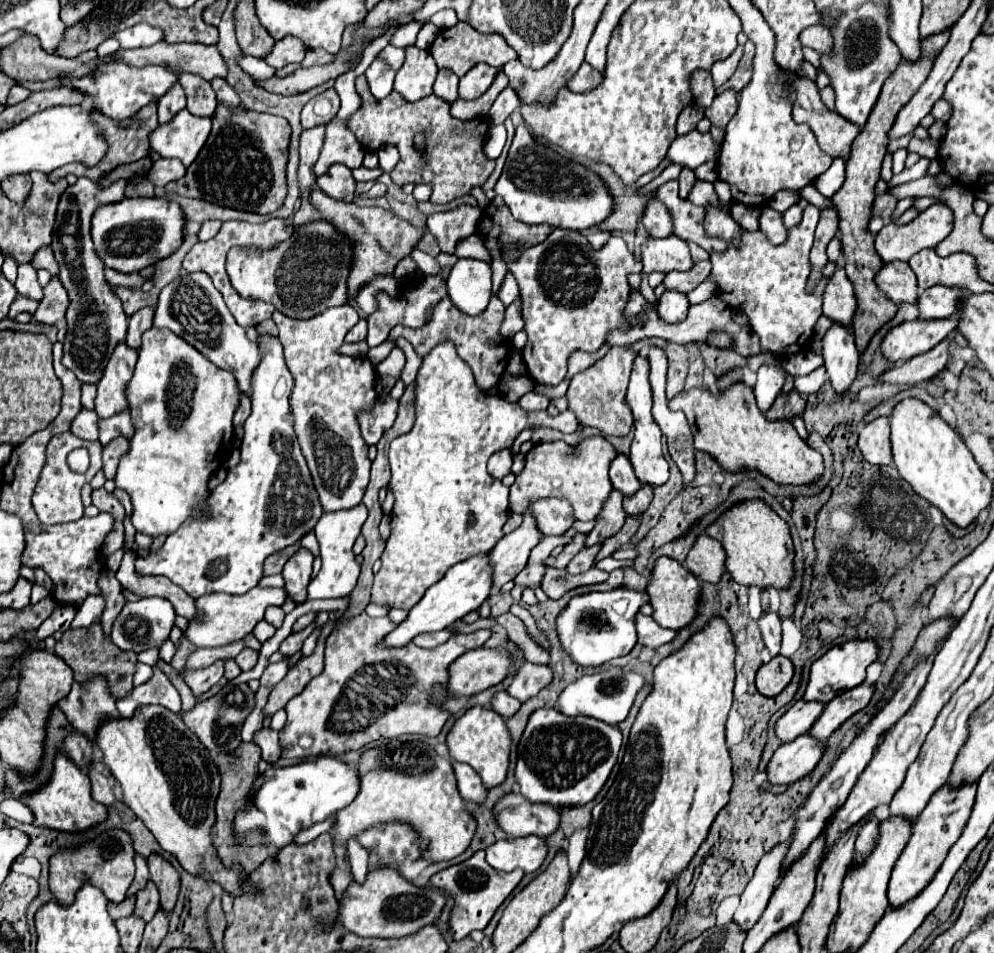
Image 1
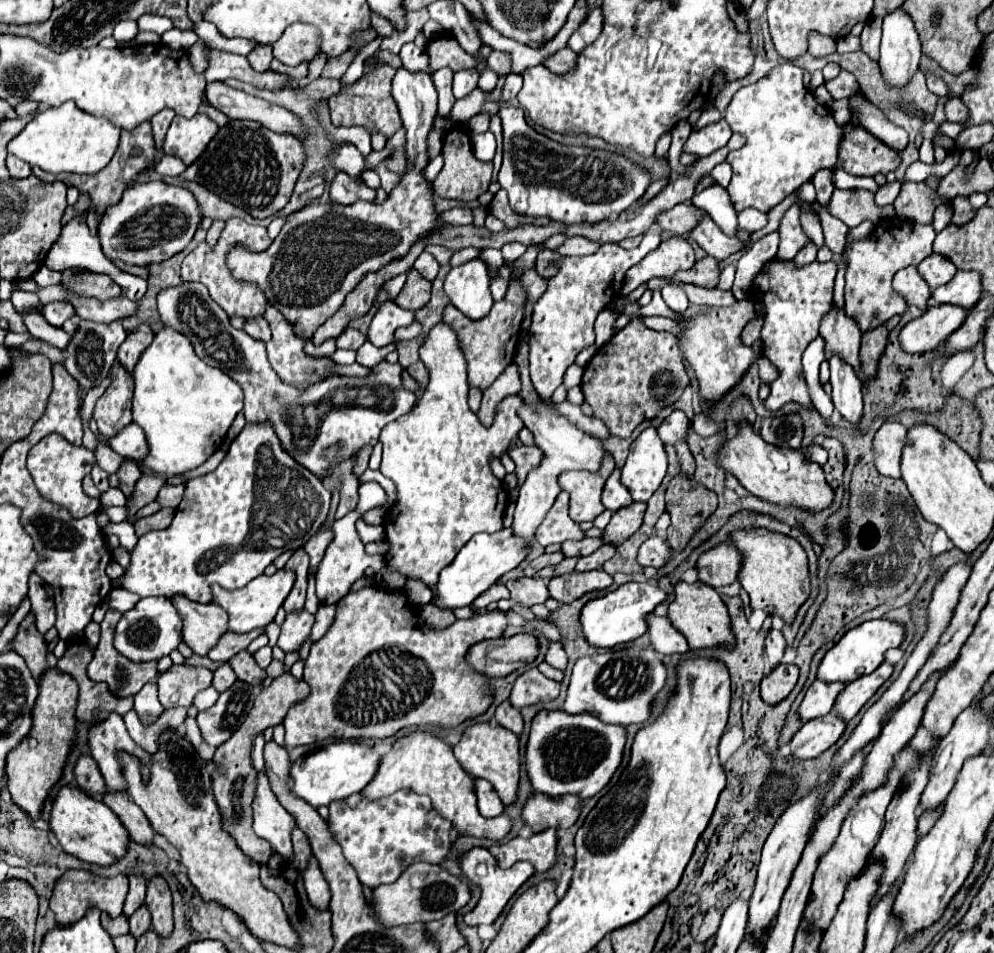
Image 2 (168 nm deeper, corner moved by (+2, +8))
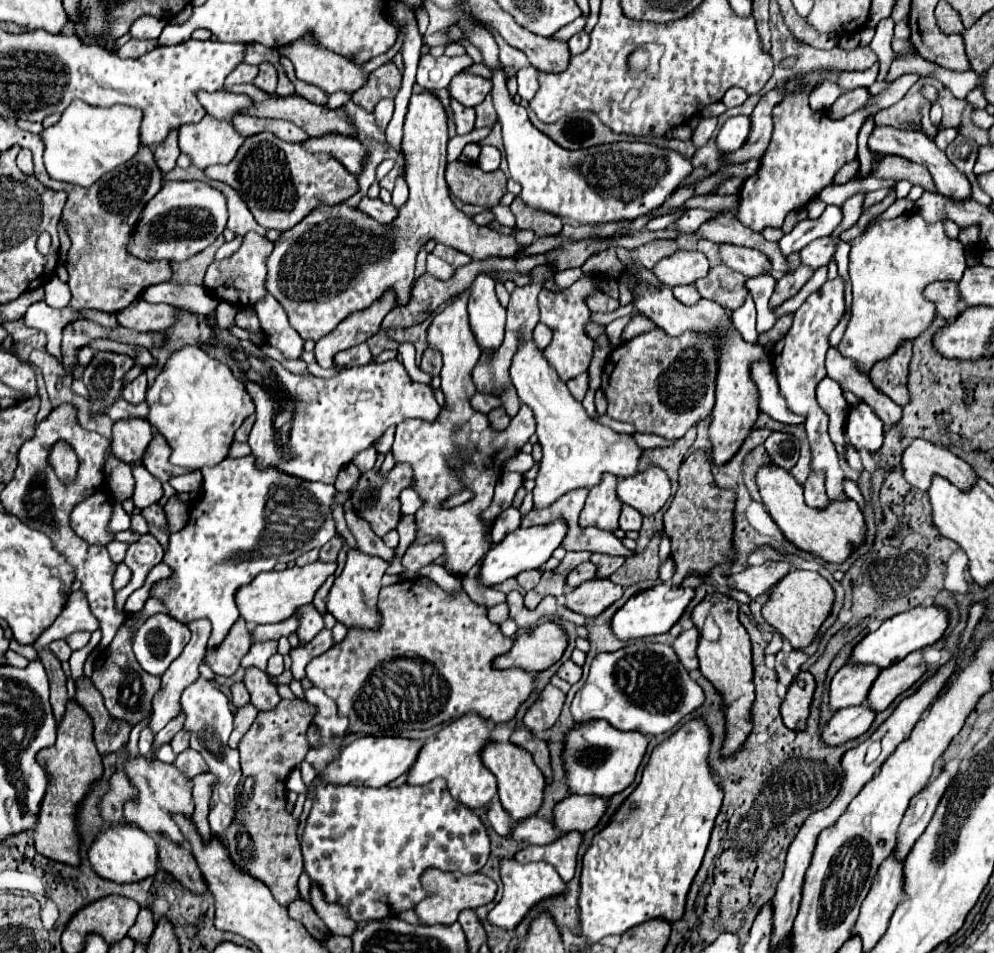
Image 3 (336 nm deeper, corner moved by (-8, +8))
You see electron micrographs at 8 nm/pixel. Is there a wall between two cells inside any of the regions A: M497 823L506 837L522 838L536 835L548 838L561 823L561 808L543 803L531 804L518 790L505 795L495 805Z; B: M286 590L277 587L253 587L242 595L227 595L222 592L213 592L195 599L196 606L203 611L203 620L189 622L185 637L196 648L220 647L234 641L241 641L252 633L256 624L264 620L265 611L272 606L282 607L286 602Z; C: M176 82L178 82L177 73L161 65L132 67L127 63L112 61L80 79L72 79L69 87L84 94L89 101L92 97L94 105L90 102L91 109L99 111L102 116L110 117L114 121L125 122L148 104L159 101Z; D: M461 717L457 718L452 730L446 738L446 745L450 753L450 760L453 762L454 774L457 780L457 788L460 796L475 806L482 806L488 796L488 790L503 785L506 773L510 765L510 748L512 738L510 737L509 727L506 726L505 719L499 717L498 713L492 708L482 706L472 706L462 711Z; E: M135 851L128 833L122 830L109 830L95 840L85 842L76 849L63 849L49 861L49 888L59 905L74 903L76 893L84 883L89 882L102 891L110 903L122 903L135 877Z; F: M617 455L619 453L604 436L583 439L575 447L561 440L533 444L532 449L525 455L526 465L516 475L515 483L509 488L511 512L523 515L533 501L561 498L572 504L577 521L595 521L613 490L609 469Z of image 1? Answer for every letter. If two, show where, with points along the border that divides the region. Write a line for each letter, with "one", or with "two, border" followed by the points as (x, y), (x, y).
A: one
B: one
C: one
D: two, border (452, 761), (458, 760), (467, 764), (481, 779), (482, 784), (487, 790)
E: one
F: one

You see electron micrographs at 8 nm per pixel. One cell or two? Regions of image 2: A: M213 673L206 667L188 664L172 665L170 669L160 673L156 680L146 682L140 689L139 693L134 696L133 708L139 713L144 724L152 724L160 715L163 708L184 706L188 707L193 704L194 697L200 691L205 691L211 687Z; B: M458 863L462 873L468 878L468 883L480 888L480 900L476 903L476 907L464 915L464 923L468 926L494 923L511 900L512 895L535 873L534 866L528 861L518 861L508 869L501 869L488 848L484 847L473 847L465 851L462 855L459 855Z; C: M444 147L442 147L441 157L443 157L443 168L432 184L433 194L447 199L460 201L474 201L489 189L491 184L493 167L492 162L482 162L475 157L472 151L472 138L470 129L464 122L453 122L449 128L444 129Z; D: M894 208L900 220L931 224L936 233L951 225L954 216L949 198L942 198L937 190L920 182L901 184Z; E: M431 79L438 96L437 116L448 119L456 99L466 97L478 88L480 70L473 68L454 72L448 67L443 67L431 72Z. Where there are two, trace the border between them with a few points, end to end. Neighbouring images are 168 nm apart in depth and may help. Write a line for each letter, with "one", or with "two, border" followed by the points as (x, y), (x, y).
A: two, border (156, 680), (158, 700), (163, 707)
B: one
C: one
D: two, border (949, 203), (941, 203), (933, 211), (931, 224)
E: two, border (454, 72), (452, 75), (452, 94), (456, 98)

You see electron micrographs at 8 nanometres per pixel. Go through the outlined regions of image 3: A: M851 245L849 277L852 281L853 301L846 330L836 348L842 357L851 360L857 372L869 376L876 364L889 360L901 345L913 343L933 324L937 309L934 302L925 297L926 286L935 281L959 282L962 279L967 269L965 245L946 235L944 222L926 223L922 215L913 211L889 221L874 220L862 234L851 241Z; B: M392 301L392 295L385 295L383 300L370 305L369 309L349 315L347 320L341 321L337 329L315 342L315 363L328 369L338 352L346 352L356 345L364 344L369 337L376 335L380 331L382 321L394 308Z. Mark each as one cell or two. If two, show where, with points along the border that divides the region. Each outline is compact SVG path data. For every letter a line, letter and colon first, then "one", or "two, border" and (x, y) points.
A: one
B: one

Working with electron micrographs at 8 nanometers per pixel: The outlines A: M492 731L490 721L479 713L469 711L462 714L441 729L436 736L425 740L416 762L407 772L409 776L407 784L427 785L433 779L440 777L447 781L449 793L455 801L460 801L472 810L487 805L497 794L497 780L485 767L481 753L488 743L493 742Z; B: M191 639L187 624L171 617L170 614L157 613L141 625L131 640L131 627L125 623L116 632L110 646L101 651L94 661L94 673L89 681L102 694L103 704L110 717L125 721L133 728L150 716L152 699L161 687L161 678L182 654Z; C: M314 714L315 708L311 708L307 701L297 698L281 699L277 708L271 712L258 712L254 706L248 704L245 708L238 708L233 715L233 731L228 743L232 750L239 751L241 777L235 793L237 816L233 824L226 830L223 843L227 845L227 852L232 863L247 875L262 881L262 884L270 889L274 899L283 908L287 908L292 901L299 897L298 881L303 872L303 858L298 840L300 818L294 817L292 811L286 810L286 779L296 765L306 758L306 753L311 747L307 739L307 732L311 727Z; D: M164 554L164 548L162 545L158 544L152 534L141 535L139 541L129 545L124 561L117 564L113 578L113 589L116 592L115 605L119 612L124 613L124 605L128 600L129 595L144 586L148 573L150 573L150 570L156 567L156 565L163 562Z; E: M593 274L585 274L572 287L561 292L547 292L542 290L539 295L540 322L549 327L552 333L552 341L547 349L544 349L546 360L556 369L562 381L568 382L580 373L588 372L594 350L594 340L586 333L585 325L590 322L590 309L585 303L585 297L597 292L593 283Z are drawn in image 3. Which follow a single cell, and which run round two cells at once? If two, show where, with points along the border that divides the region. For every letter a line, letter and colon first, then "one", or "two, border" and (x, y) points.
A: one
B: two, border (132, 641), (130, 644), (137, 662), (151, 675), (161, 677)
C: two, border (259, 712), (236, 747), (237, 749)
D: two, border (123, 561), (132, 573), (127, 583), (116, 593)
E: one

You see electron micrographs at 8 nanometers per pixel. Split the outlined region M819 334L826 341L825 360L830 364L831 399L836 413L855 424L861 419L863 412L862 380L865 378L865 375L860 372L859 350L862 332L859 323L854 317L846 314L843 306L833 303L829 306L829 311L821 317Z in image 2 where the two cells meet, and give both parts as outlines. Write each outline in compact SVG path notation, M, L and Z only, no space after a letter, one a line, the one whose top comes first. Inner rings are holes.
M833 303L829 311L821 317L819 334L826 341L826 357L829 360L833 354L839 354L844 361L856 369L858 376L864 380L860 372L859 350L862 332L859 323L846 314L843 306Z
M839 354L829 358L831 399L836 413L841 414L850 423L861 419L863 412L862 380L852 365Z

